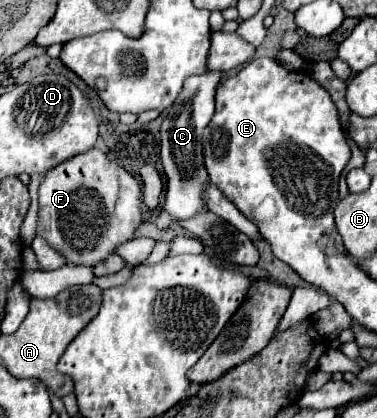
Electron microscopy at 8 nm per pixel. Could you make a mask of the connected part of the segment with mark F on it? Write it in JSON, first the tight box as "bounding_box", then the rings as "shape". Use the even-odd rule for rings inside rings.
{"bounding_box":[37,149,143,267],"shape":[[[89,149],[83,155],[75,155],[59,163],[55,169],[47,171],[39,185],[37,237],[43,237],[55,251],[59,251],[67,259],[67,265],[95,267],[97,263],[113,255],[119,245],[131,241],[143,221],[141,181],[127,169],[109,161],[107,155],[99,149]]]}

